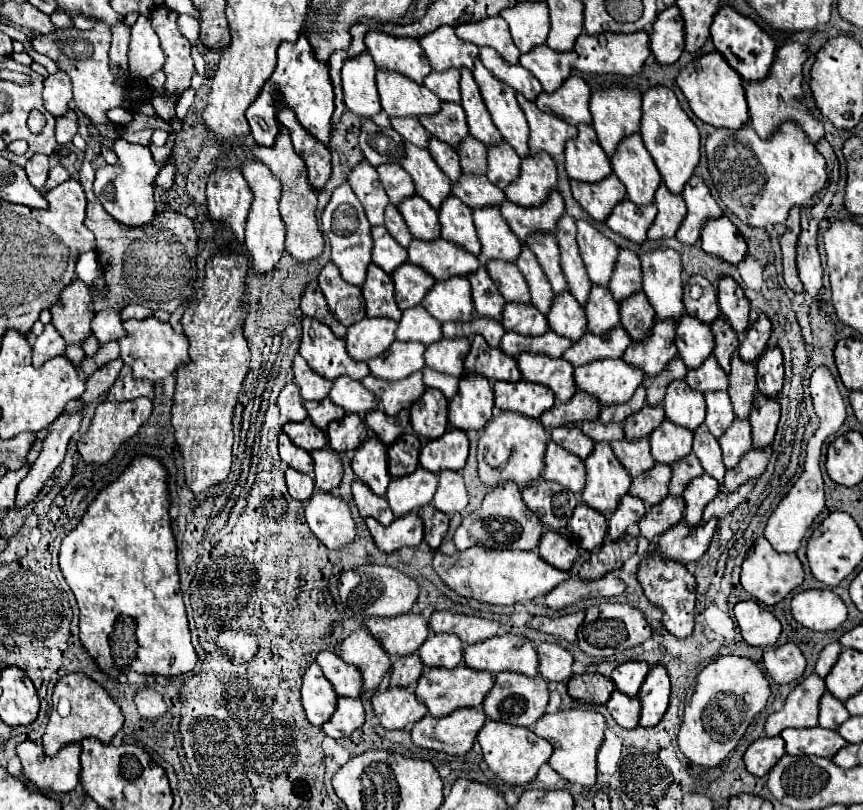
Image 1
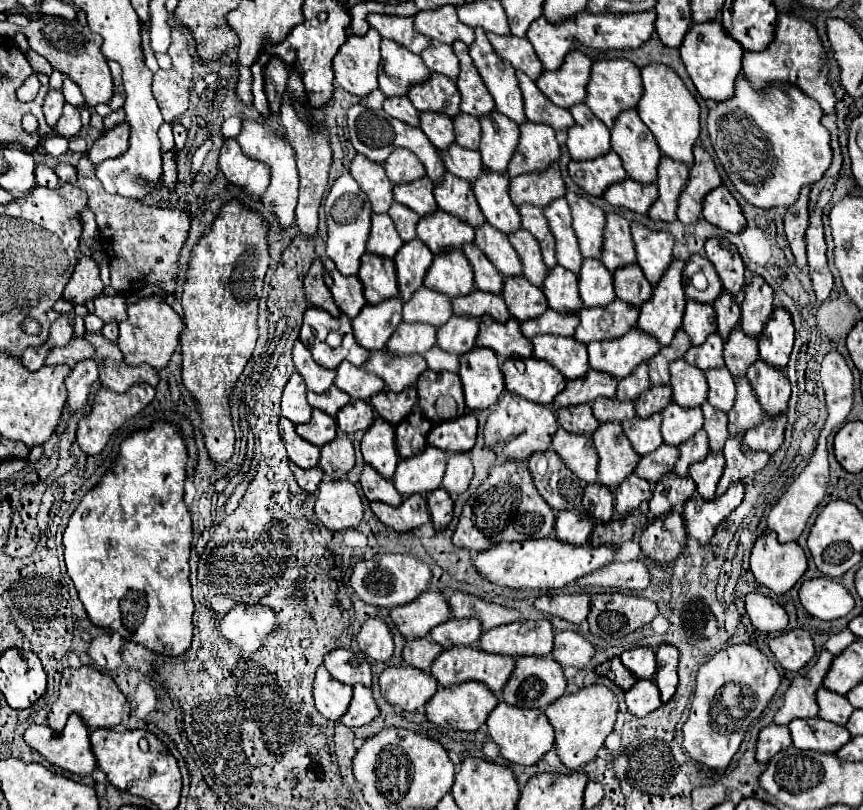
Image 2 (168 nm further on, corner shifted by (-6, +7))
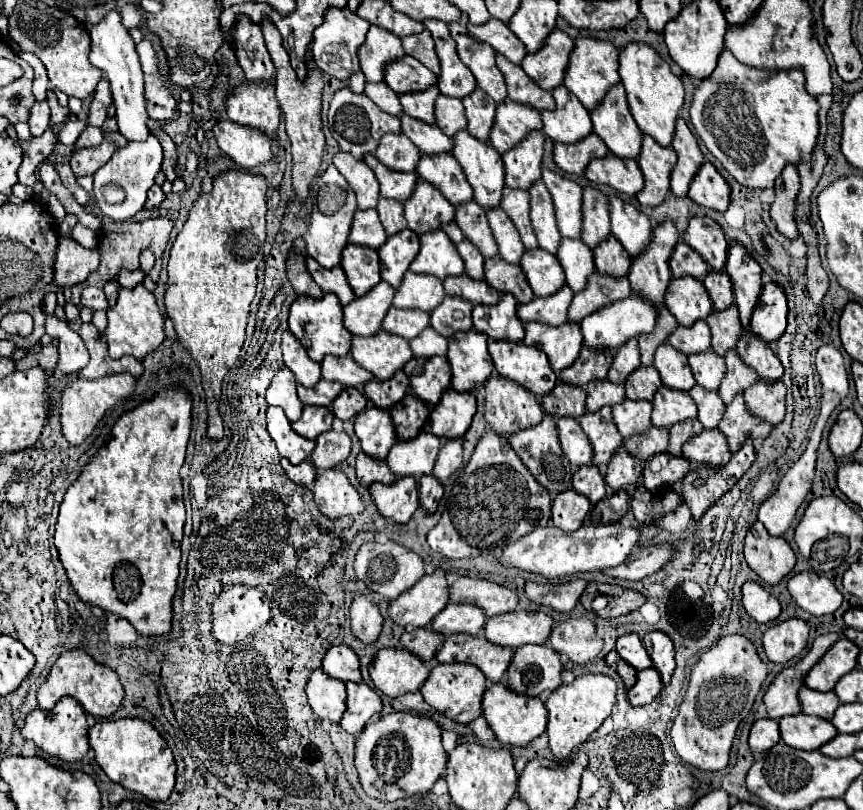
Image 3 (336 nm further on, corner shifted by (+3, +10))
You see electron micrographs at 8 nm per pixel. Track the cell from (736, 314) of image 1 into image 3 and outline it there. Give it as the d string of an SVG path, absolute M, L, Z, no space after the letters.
M692 217L684 241L702 255L712 271L724 271L728 243L718 223L714 223L710 217Z

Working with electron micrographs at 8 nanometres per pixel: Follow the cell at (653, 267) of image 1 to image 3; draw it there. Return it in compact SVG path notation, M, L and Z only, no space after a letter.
M610 197L610 219L612 219L612 235L618 237L622 247L638 257L646 251L652 241L652 223L640 213L634 205L624 203L618 197Z

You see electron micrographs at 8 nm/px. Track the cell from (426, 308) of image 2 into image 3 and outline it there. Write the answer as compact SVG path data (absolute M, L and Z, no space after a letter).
M408 271L402 285L396 289L394 307L396 309L420 309L432 313L446 297L442 283L436 277L426 277Z

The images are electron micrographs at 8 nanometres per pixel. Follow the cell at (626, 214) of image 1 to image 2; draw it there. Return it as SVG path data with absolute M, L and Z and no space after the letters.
M625 178L613 188L607 188L603 198L613 206L623 206L639 214L647 214L651 204L657 198L657 184L639 184L637 180Z

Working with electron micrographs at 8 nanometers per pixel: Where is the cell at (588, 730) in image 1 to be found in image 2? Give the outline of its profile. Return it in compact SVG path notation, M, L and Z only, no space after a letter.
M591 684L575 694L561 696L545 710L545 716L555 728L555 750L569 770L579 770L597 756L605 738L613 732L617 708L617 698L611 688L605 684Z

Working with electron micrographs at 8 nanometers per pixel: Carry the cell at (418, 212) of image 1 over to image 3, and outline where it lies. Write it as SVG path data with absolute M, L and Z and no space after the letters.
M366 155L364 161L374 171L376 179L380 183L380 195L382 197L396 199L396 201L402 201L402 203L408 197L412 197L416 181L418 181L416 173L394 173L390 169L386 169L374 155Z

